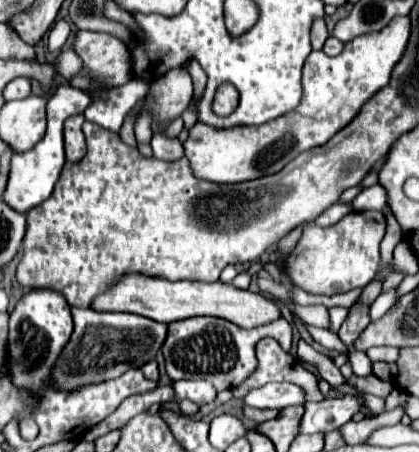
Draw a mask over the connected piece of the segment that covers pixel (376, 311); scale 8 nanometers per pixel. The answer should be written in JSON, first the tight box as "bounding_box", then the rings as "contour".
{"bounding_box":[371,287,397,321],"contour":[[[393,287],[393,289],[389,289],[389,291],[381,293],[381,295],[375,299],[373,307],[371,307],[371,321],[373,321],[373,319],[383,317],[383,315],[385,315],[385,311],[387,311],[387,309],[391,309],[391,305],[393,305],[395,301],[397,301],[397,287]]]}

